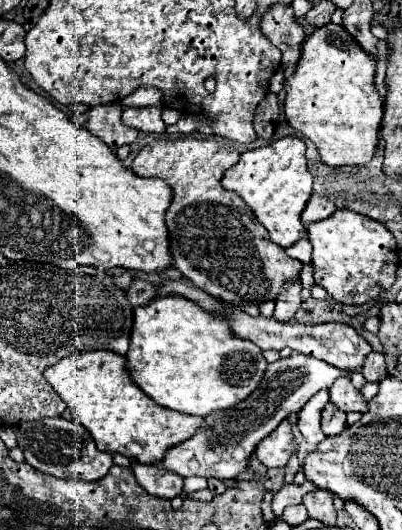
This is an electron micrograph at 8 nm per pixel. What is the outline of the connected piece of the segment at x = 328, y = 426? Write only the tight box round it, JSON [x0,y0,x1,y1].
[321,404,345,436]

